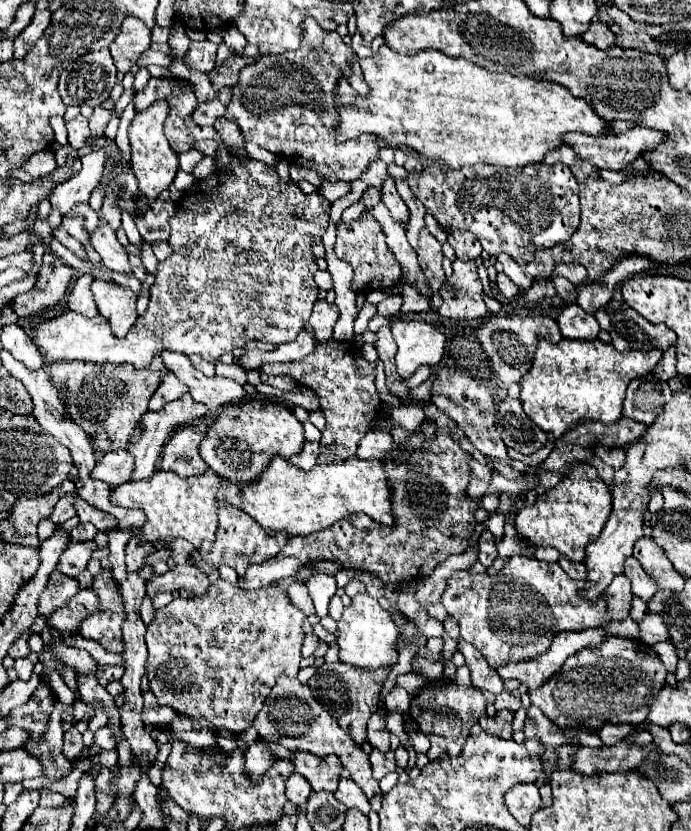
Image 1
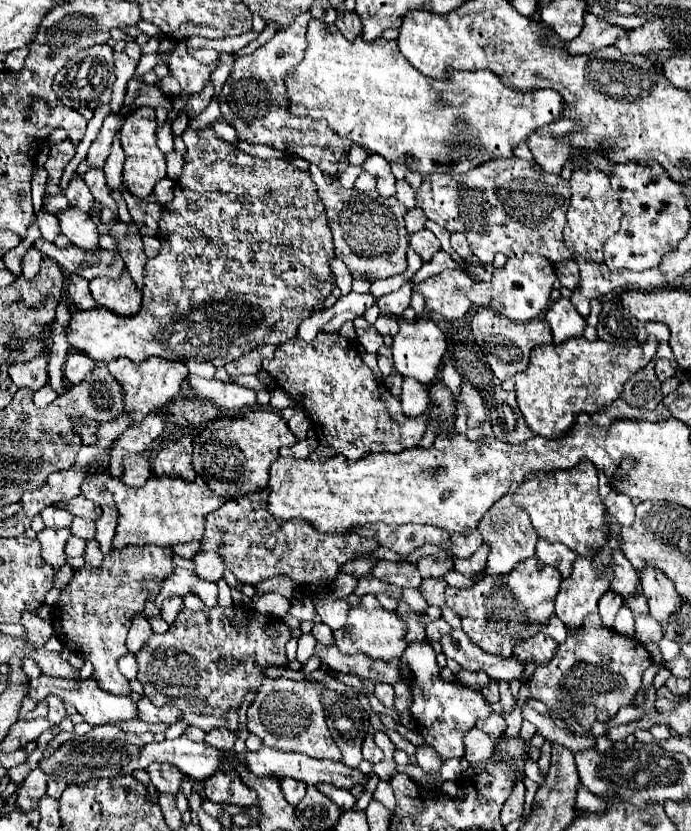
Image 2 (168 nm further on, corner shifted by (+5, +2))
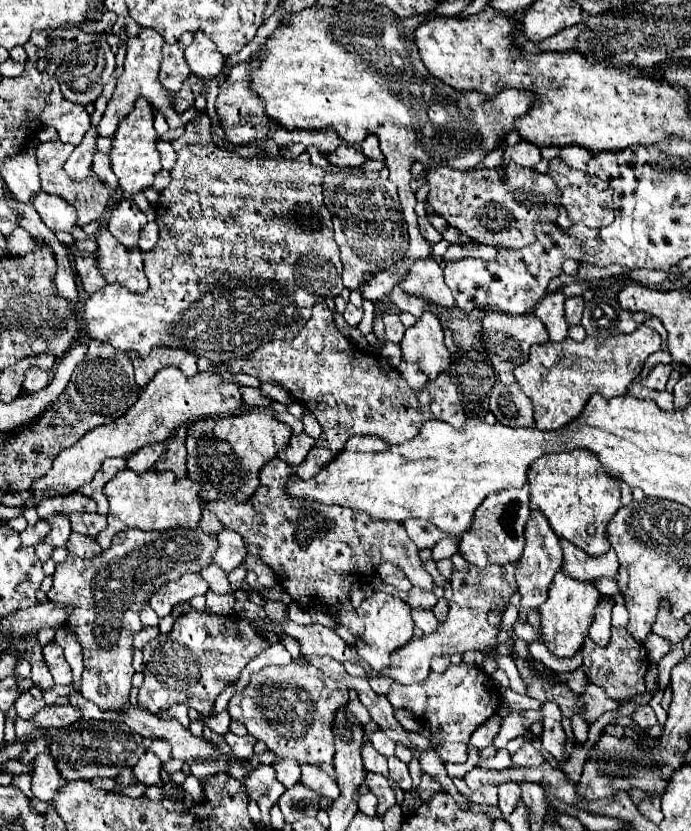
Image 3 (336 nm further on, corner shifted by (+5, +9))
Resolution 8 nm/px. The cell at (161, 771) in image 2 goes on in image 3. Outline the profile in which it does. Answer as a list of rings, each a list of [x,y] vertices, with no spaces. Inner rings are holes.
[[[147,751],[133,767],[133,773],[135,773],[137,781],[141,781],[145,785],[153,785],[153,783],[161,781],[161,769],[163,769],[163,763],[159,761],[159,757],[153,751]]]

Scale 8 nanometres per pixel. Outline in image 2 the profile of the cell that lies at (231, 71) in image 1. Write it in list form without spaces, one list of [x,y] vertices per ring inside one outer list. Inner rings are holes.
[[[177,44],[173,50],[171,50],[171,56],[169,56],[169,70],[171,70],[171,76],[181,84],[181,92],[199,92],[205,82],[209,80],[209,74],[211,74],[211,68],[209,66],[203,66],[199,64],[189,52],[187,52],[187,44]]]

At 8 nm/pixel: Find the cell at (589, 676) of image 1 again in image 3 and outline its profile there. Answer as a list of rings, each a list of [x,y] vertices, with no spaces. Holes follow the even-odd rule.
[[[611,629],[611,641],[601,647],[597,643],[593,643],[591,639],[587,639],[581,647],[581,657],[583,657],[583,665],[581,669],[587,675],[589,683],[595,683],[599,687],[605,689],[605,693],[617,701],[617,703],[625,703],[627,699],[631,699],[637,693],[645,691],[645,673],[651,667],[647,649],[643,643],[635,641],[627,629]]]

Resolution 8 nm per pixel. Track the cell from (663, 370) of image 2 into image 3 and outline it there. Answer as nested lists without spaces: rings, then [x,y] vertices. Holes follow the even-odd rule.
[[[655,365],[655,369],[647,375],[643,385],[649,389],[665,389],[665,383],[667,383],[671,371],[673,371],[673,365]]]

